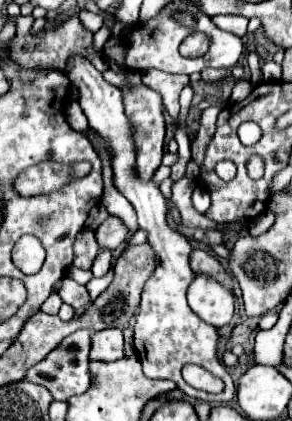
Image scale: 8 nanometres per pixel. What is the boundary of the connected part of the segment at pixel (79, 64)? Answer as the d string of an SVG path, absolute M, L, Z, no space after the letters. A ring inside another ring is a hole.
M70 55L64 73L68 75L70 83L74 83L80 91L80 107L82 107L84 115L88 117L88 125L94 131L98 131L104 139L110 141L110 145L114 149L114 159L112 159L114 185L134 205L134 209L138 213L138 225L140 225L140 229L144 229L148 233L148 245L154 247L154 253L158 259L158 265L156 265L152 277L144 285L142 303L140 303L140 311L136 315L136 327L134 327L134 347L138 349L136 353L144 367L144 375L150 379L170 379L188 397L194 397L198 401L228 403L234 397L236 387L232 383L230 373L226 371L226 365L216 355L220 335L218 335L216 327L200 321L196 317L196 313L188 307L188 301L186 301L186 289L188 289L190 281L194 279L192 277L194 271L188 265L188 255L190 255L192 247L184 235L180 235L178 231L168 227L166 203L164 203L160 189L152 181L142 181L136 175L136 169L134 169L136 153L134 153L134 141L132 141L132 127L130 127L128 117L124 115L122 91L118 87L106 83L102 79L102 73L84 55ZM186 363L202 365L212 375L220 377L226 385L224 391L212 395L212 393L190 387L182 379L182 373L180 373Z

